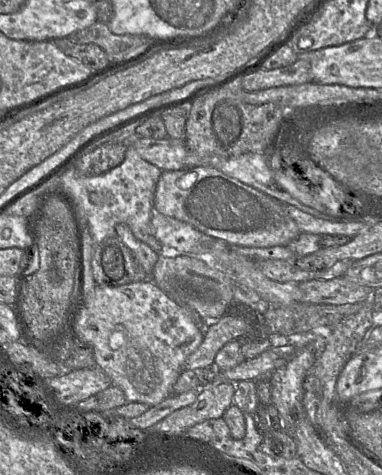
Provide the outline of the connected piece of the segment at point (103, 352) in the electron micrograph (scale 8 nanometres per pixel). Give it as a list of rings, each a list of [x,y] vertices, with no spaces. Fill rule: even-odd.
[[[151,279],[116,287],[96,285],[94,290],[85,299],[84,306],[74,326],[74,335],[78,340],[88,343],[93,347],[96,365],[109,376],[113,386],[119,387],[124,392],[127,402],[144,403],[150,407],[159,404],[170,395],[179,395],[173,394],[173,386],[182,373],[182,365],[186,358],[199,347],[204,339],[203,333],[183,312],[182,308],[159,289]]]

